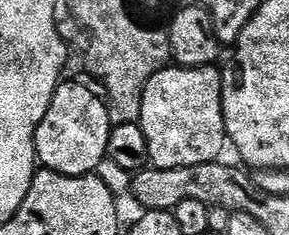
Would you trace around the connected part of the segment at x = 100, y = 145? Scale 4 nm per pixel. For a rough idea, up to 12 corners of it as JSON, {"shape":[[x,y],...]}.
{"shape":[[62,81],[35,135],[38,163],[94,173],[112,124],[106,101]]}

